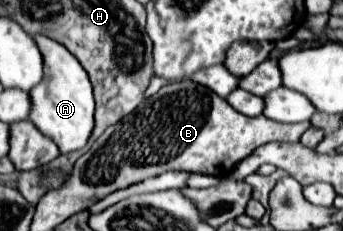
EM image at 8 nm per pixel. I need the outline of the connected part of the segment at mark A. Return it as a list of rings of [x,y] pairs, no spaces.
[[[35,36],[39,50],[43,54],[45,62],[45,78],[35,90],[31,90],[31,122],[47,134],[61,150],[61,154],[69,154],[73,150],[79,150],[87,144],[93,126],[95,126],[95,98],[93,98],[93,86],[89,82],[87,72],[79,62],[75,62],[75,56],[67,54],[65,46],[59,46],[55,40],[45,36]]]

